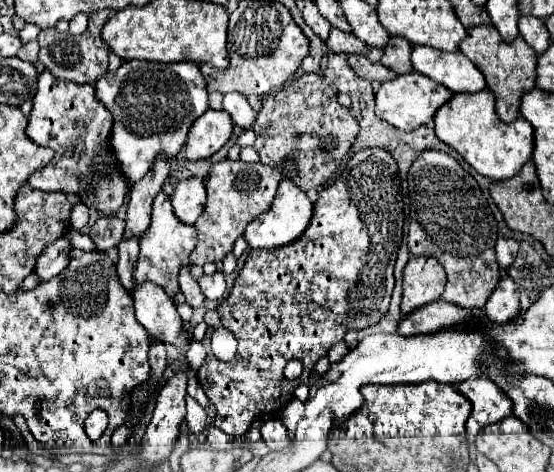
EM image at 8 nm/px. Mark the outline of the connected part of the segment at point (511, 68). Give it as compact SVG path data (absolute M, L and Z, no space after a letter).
M480 25L466 29L466 37L458 47L486 77L488 89L496 97L496 115L504 123L512 123L520 117L520 99L526 91L534 89L536 85L536 53L526 41L518 35L512 43L504 43L498 31L492 25Z

